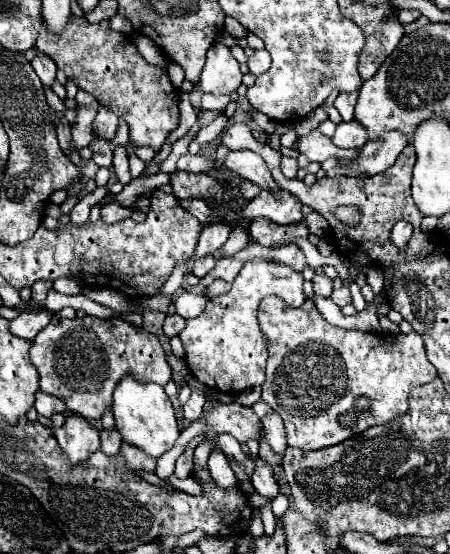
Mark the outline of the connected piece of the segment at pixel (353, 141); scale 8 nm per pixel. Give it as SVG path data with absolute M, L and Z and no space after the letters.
M353 119L349 123L339 123L337 125L337 131L331 139L337 147L341 149L359 149L361 145L365 145L369 139L367 139L367 131Z

